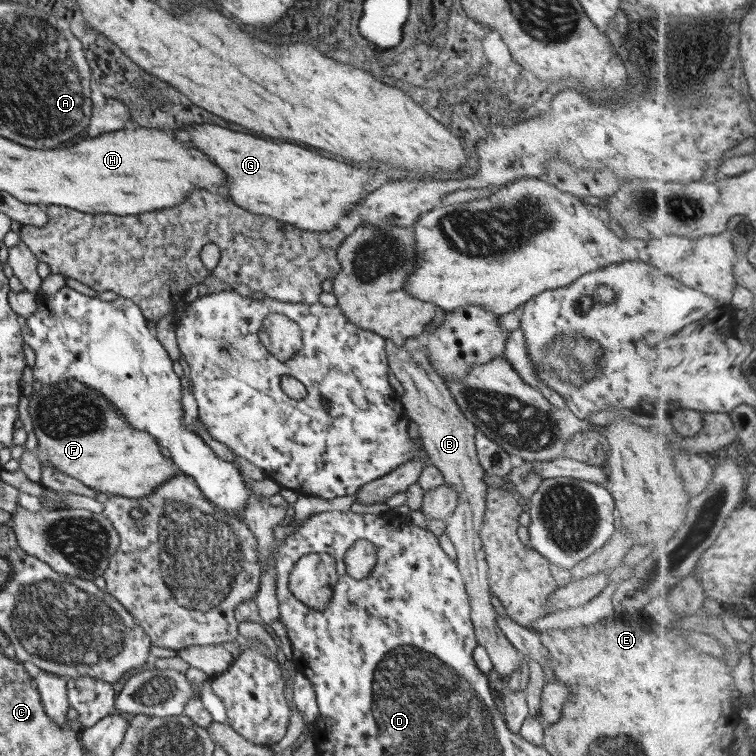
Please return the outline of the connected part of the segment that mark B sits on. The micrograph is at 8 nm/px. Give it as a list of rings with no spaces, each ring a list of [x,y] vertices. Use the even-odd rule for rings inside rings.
[[[422,338],[406,339],[402,346],[395,345],[390,339],[385,339],[385,349],[389,370],[394,372],[405,389],[400,397],[404,412],[410,421],[418,424],[427,463],[438,468],[445,478],[445,483],[458,493],[458,504],[453,514],[445,520],[445,534],[456,547],[457,566],[465,582],[477,644],[486,649],[494,670],[500,676],[513,675],[520,670],[521,660],[525,655],[512,646],[496,622],[497,612],[490,600],[486,554],[482,552],[482,540],[478,538],[486,510],[488,490],[484,481],[485,474],[475,449],[475,435],[478,430],[459,410],[459,406],[441,376],[434,372]]]

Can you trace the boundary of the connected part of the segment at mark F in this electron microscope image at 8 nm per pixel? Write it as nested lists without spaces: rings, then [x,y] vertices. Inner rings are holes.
[[[77,380],[42,384],[42,389],[34,391],[28,399],[28,410],[32,418],[34,434],[38,440],[37,457],[41,464],[55,466],[66,476],[80,480],[84,486],[98,493],[105,492],[107,495],[141,499],[174,475],[179,474],[176,473],[176,467],[172,467],[173,460],[160,453],[160,445],[153,436],[130,428],[122,420],[122,416],[118,416],[116,407],[105,396]]]

